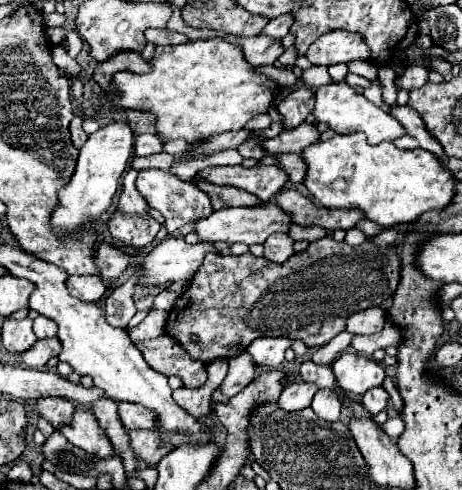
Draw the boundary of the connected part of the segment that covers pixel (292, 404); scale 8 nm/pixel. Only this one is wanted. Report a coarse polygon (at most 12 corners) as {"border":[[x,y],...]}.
{"border":[[286,386],[278,406],[286,412],[308,408],[318,386]]}

